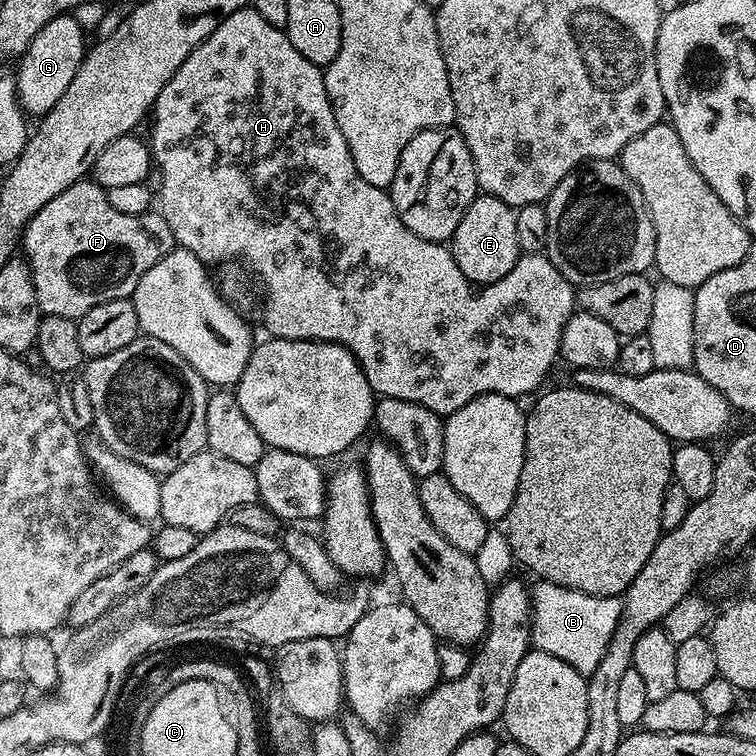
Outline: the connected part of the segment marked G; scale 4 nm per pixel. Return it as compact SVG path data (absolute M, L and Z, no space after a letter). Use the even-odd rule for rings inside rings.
M75 15L55 16L38 34L34 34L34 42L19 57L20 72L15 73L16 91L20 97L20 107L25 113L43 117L66 94L66 86L74 82L74 74L78 74L78 66L84 61L86 43L84 44L85 29L76 21Z

